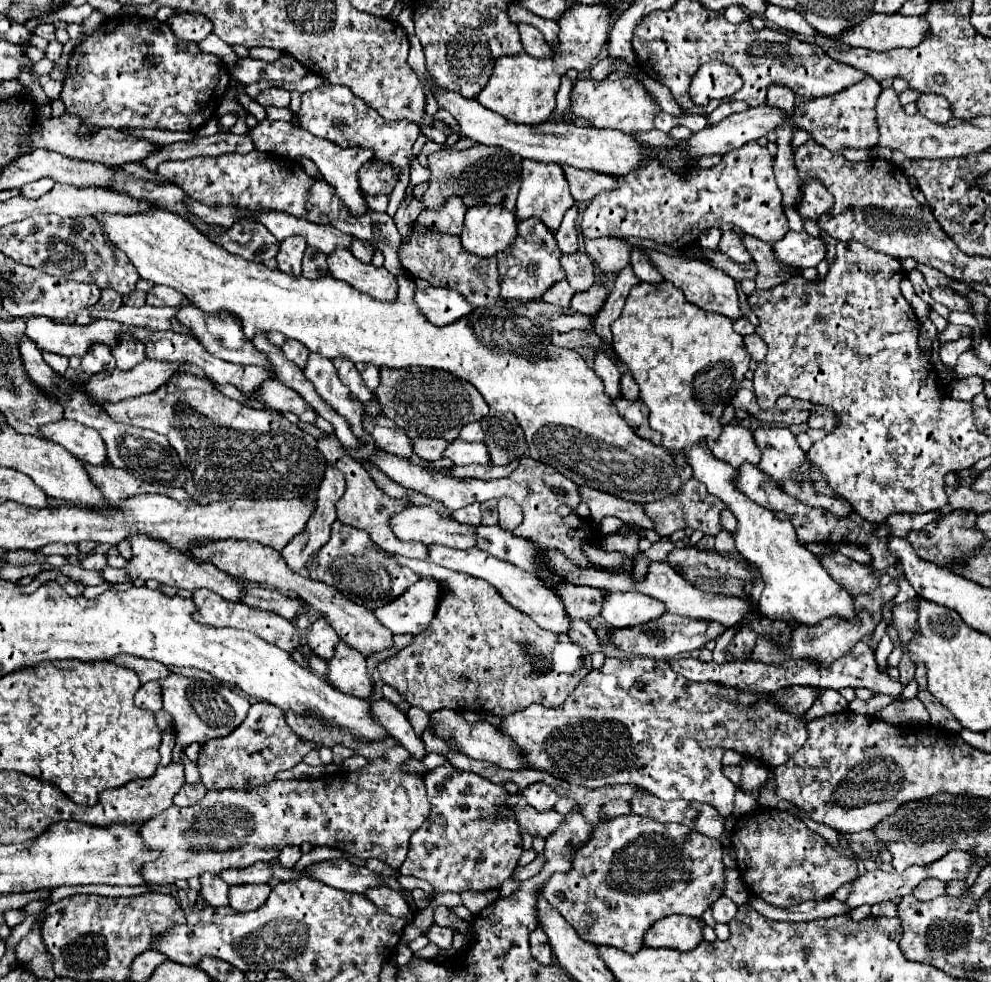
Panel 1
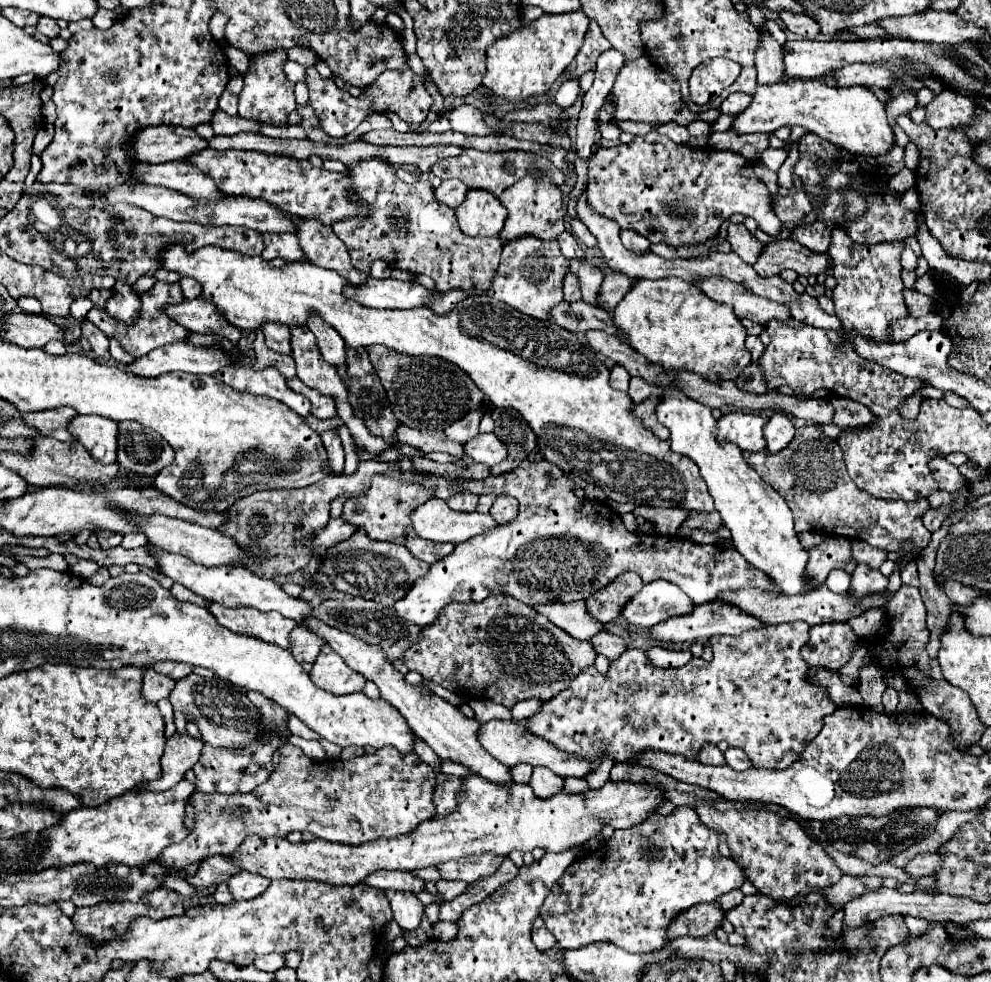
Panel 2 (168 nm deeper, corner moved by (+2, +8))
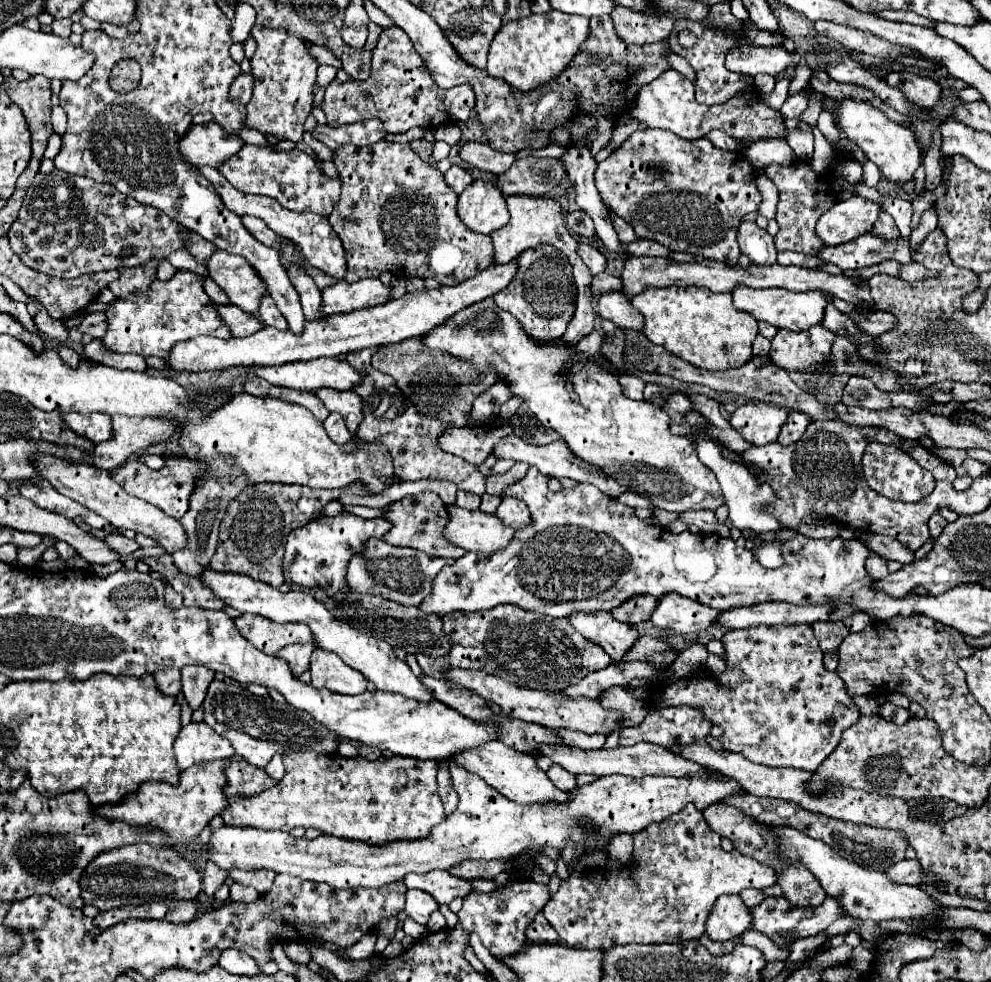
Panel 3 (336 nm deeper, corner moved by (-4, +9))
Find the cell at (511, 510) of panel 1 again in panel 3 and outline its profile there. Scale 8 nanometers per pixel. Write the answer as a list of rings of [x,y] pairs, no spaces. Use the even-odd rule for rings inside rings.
[[[503,498],[503,502],[499,504],[497,512],[495,512],[503,524],[511,526],[513,530],[519,530],[519,528],[525,528],[529,524],[529,510],[527,510],[527,504],[517,500],[517,498]]]

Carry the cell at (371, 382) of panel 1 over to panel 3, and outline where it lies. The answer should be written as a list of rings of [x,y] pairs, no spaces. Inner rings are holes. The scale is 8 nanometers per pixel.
[[[365,348],[355,350],[347,354],[347,362],[363,376],[363,382],[357,384],[353,390],[363,398],[363,422],[357,430],[357,436],[365,442],[381,442],[387,446],[391,458],[395,476],[401,480],[423,480],[423,478],[435,478],[435,480],[451,480],[457,484],[459,490],[471,490],[473,494],[485,492],[485,476],[473,466],[467,464],[459,456],[451,456],[443,452],[435,444],[435,436],[443,432],[443,428],[449,428],[447,424],[441,424],[441,420],[431,420],[427,416],[419,416],[415,412],[415,406],[405,398],[399,396],[395,382],[391,376],[377,372],[371,366],[371,356],[377,352],[377,348]]]

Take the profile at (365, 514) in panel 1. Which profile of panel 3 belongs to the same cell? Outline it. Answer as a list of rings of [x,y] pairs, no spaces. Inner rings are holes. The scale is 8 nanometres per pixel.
[[[423,492],[419,494],[419,502],[415,500],[415,496],[407,496],[403,500],[397,500],[389,506],[383,508],[383,518],[391,520],[391,530],[383,536],[383,540],[387,544],[393,546],[409,546],[415,550],[421,550],[429,556],[439,556],[439,558],[461,558],[465,554],[463,548],[449,544],[447,538],[443,536],[443,524],[447,524],[447,510],[445,504],[441,502],[441,498],[435,492]]]

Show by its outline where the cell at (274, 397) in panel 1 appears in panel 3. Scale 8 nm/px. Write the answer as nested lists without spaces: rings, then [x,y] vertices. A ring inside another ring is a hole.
[[[319,388],[313,394],[325,402],[329,412],[339,412],[345,418],[347,428],[355,434],[355,430],[363,420],[359,394],[355,394],[353,390],[333,390],[333,388]]]

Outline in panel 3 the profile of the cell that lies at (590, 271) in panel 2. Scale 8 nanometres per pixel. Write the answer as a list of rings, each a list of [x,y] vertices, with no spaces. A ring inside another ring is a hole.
[[[617,290],[605,292],[599,296],[597,300],[597,314],[605,320],[611,320],[615,326],[627,330],[641,330],[643,326],[643,316],[639,312],[635,312],[635,308],[631,308],[631,302]]]

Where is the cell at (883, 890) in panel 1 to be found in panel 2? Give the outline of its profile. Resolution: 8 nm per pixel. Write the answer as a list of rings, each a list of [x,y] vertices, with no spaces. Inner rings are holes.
[[[843,875],[835,885],[827,887],[825,901],[833,907],[843,907],[849,899],[859,897],[865,893],[865,885],[855,875]]]

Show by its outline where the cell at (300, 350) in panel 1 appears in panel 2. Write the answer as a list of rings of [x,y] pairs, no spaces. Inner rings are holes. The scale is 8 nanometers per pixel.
[[[269,321],[269,325],[261,325],[261,331],[265,335],[265,345],[277,353],[291,353],[291,331],[287,325],[277,325],[275,321]]]

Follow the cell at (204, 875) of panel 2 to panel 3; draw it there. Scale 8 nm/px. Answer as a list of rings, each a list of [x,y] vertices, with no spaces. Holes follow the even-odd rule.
[[[131,844],[131,846],[121,846],[121,848],[113,848],[113,850],[97,854],[83,870],[79,878],[79,886],[81,886],[81,896],[85,904],[91,904],[99,910],[111,910],[125,904],[149,904],[149,902],[167,900],[167,898],[193,900],[195,894],[201,892],[201,874],[193,868],[191,862],[181,858],[173,848],[151,848],[149,844]]]

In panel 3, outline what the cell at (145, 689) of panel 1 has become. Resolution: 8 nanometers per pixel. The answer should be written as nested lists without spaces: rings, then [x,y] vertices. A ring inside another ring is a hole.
[[[165,668],[153,674],[157,688],[165,694],[165,696],[177,696],[181,692],[181,674],[175,668]]]

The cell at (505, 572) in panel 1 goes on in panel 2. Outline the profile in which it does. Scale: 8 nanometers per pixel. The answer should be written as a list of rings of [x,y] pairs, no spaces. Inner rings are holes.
[[[571,601],[571,603],[555,603],[555,605],[541,605],[537,611],[545,617],[549,617],[557,627],[567,631],[575,639],[591,639],[599,631],[605,629],[605,625],[597,619],[593,619],[587,611],[585,601]]]

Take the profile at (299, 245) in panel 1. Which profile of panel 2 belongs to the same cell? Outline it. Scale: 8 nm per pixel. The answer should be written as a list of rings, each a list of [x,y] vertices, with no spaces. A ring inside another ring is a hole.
[[[261,233],[261,237],[265,243],[265,249],[261,253],[263,259],[271,261],[275,257],[283,257],[285,261],[293,263],[303,257],[303,251],[293,233]]]

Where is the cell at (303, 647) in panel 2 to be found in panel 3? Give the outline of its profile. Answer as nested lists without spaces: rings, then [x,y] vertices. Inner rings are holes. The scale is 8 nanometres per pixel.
[[[313,642],[307,644],[289,644],[285,648],[281,648],[277,652],[279,658],[285,658],[289,662],[291,672],[295,672],[295,676],[301,676],[307,668],[309,668],[309,656],[315,650]]]

